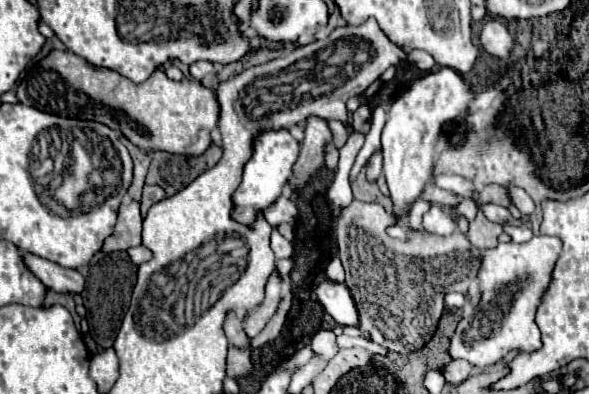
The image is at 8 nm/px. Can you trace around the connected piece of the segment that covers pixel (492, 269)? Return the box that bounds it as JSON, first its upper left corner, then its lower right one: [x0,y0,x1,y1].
[451,234,563,368]

